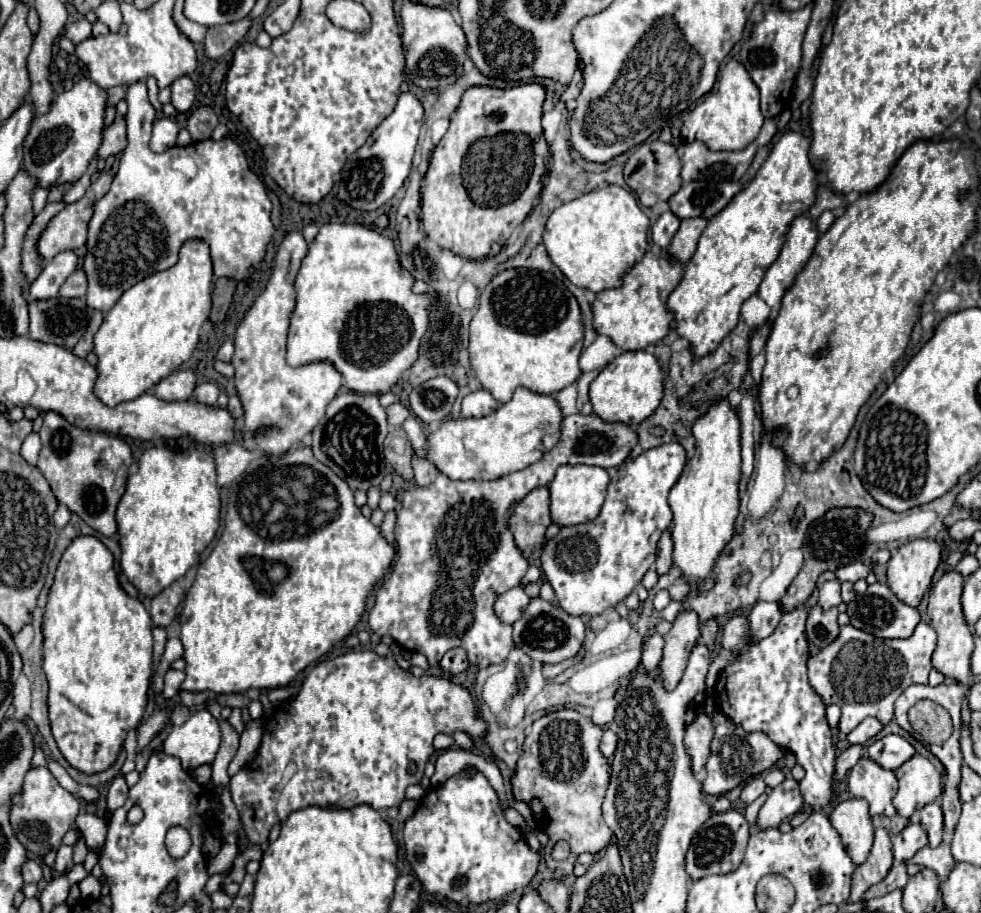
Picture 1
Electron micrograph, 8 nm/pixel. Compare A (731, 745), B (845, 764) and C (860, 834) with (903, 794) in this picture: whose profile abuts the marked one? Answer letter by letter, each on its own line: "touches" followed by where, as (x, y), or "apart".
A: apart
B: apart
C: apart

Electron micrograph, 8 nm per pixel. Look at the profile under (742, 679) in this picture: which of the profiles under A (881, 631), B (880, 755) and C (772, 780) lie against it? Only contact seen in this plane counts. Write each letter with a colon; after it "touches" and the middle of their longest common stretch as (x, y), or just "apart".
A: apart
B: apart
C: apart

